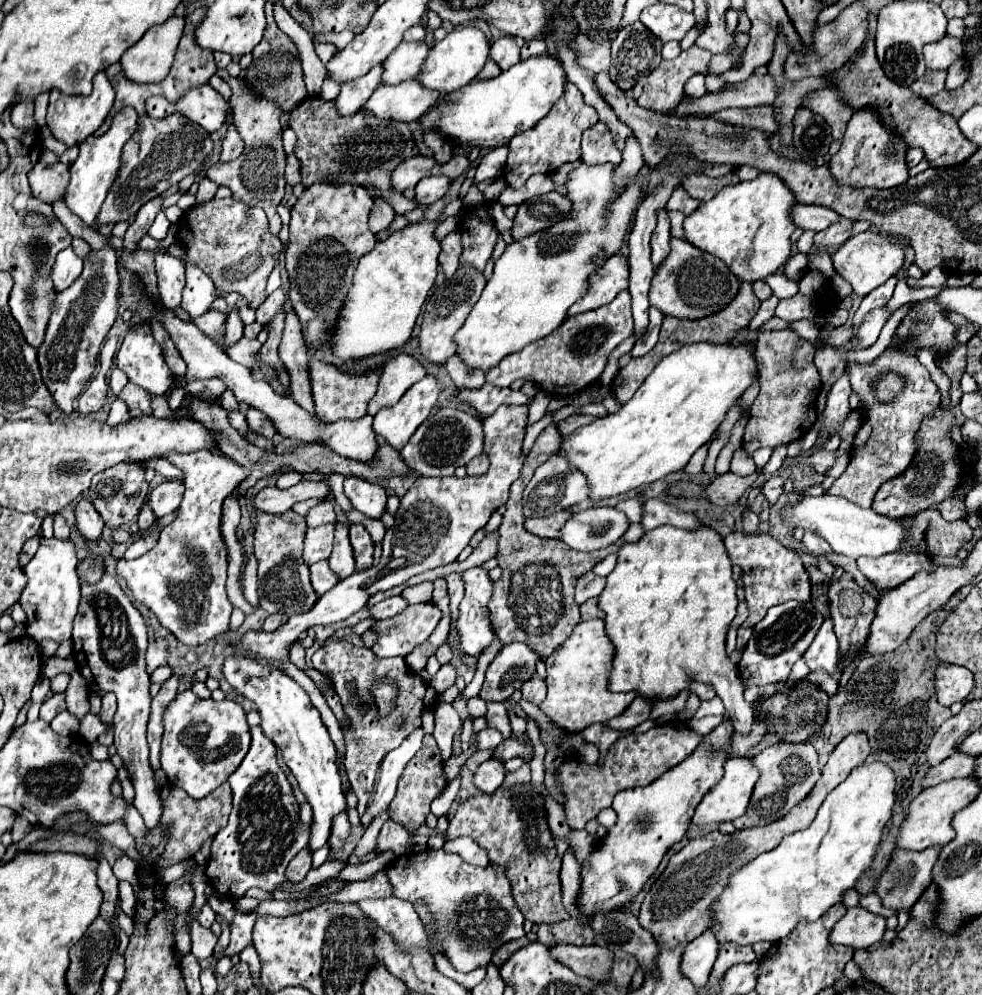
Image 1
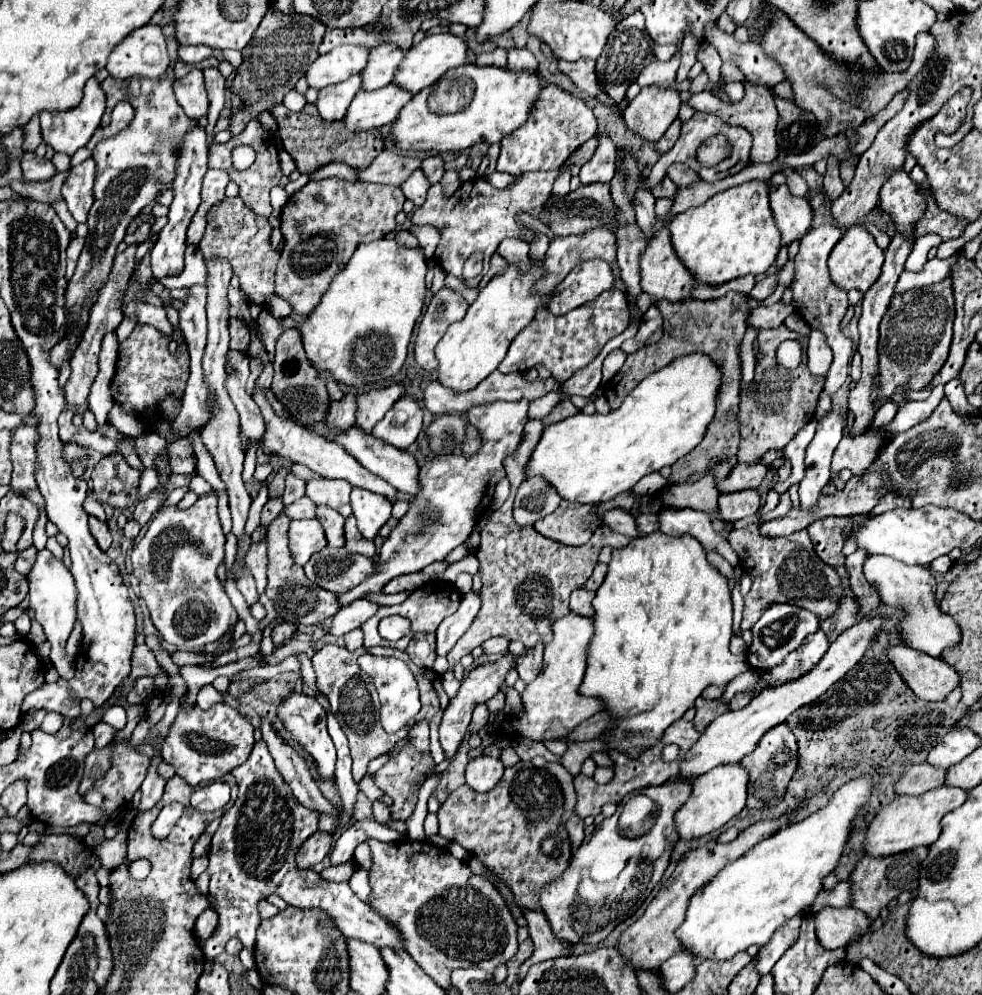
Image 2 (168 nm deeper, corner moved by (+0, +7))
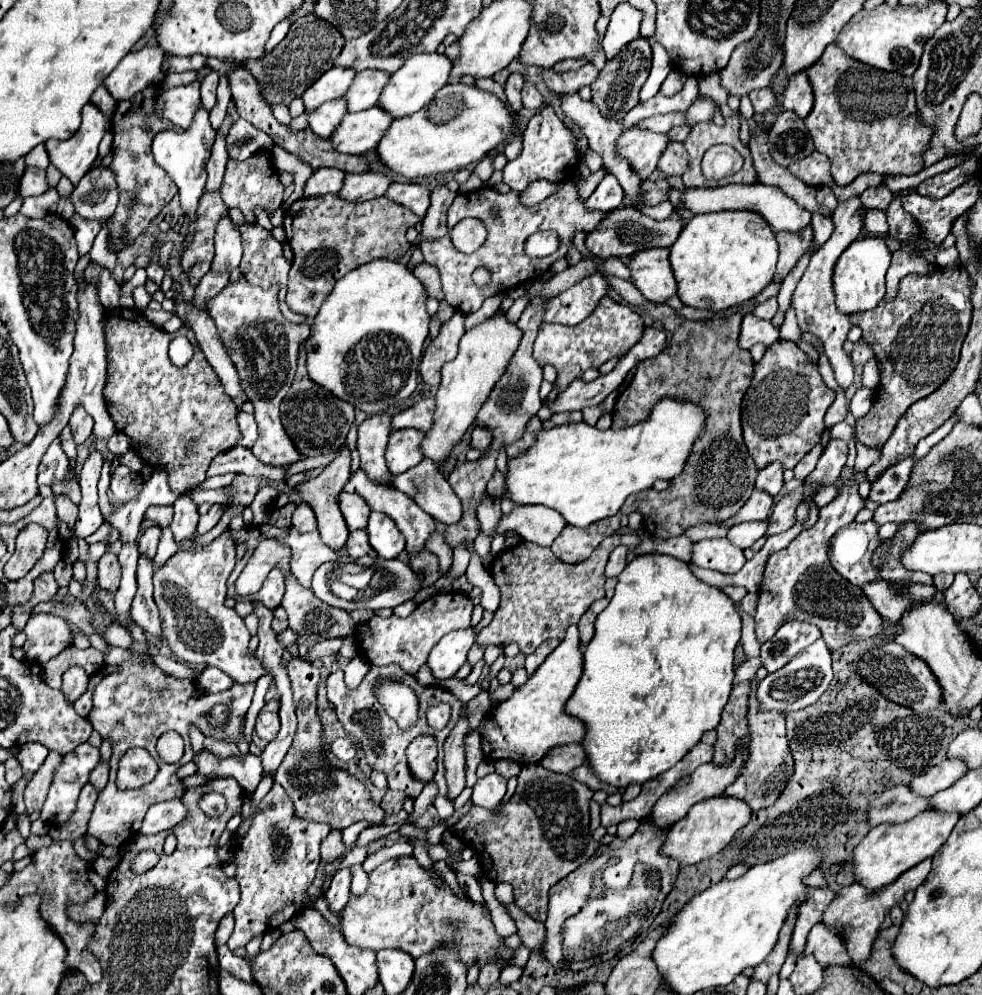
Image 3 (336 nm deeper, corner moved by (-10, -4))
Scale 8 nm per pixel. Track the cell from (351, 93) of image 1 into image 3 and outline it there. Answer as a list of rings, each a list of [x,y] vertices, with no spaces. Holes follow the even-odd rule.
[[[343,98],[329,100],[309,114],[309,128],[321,138],[329,138],[335,132],[337,124],[341,124],[345,114],[347,114],[347,108]]]

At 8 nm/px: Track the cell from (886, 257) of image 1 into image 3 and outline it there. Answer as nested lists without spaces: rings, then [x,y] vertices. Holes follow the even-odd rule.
[[[865,236],[855,240],[835,264],[833,288],[837,296],[837,310],[843,314],[855,314],[875,308],[885,294],[885,272],[891,262],[891,252],[881,236]]]

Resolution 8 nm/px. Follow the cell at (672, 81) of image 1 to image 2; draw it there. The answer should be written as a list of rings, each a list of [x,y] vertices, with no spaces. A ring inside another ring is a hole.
[[[643,87],[623,111],[625,127],[645,141],[657,141],[665,133],[665,129],[677,119],[679,107],[681,99],[677,91]]]

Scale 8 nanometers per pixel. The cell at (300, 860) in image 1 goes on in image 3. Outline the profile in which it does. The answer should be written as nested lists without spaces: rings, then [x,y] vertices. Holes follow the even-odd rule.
[[[331,830],[331,834],[321,842],[321,866],[333,864],[335,860],[341,858],[343,852],[345,852],[345,844],[341,842],[341,832]]]

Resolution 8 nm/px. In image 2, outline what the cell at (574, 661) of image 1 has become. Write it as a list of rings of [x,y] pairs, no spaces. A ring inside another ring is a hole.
[[[569,613],[561,617],[561,621],[555,621],[553,639],[545,647],[543,669],[539,677],[531,681],[521,693],[523,711],[519,715],[505,715],[497,731],[513,739],[517,735],[533,741],[559,739],[559,737],[565,737],[581,721],[585,721],[587,717],[603,709],[603,703],[599,699],[579,695],[579,685],[587,667],[585,653],[591,637],[593,637],[593,619]]]

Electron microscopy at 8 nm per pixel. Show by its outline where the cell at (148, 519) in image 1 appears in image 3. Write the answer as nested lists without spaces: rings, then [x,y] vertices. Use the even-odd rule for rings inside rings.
[[[139,554],[137,596],[133,600],[131,616],[145,632],[161,636],[161,620],[159,620],[159,612],[157,612],[157,606],[155,606],[155,600],[153,600],[151,576],[153,576],[153,560],[145,560],[145,556]]]

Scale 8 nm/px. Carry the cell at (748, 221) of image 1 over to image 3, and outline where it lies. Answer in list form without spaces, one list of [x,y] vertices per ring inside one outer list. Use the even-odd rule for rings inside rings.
[[[751,210],[697,214],[671,246],[677,296],[693,308],[725,310],[755,298],[775,276],[779,248],[775,230]]]

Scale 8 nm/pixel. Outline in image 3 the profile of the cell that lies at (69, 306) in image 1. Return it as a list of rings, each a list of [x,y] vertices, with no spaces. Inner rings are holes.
[[[151,84],[133,100],[119,100],[115,114],[111,118],[111,132],[113,132],[113,162],[109,170],[115,172],[117,180],[117,190],[119,190],[119,204],[115,208],[115,214],[107,220],[107,230],[109,230],[109,244],[121,240],[123,248],[129,248],[137,236],[141,236],[151,220],[163,210],[165,204],[171,202],[171,198],[177,194],[177,186],[169,178],[169,174],[157,166],[153,160],[151,152],[151,142],[157,132],[165,128],[177,130],[175,124],[169,124],[169,120],[161,120],[157,116],[155,104],[159,96],[159,86]]]

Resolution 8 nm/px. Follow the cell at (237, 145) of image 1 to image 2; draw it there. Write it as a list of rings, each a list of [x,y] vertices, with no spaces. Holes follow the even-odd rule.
[[[275,9],[267,11],[267,17],[255,31],[251,45],[241,51],[243,63],[237,69],[233,91],[237,91],[241,101],[251,109],[243,109],[241,113],[231,117],[229,131],[233,135],[239,135],[239,131],[243,131],[253,117],[267,111],[271,105],[279,105],[283,101],[285,93],[295,87],[295,83],[305,75],[309,65],[319,57],[317,47],[321,45],[325,29],[327,27],[321,21],[309,15],[297,15],[295,11],[285,15]]]

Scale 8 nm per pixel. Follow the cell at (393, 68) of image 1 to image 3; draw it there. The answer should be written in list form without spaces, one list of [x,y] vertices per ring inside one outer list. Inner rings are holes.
[[[381,70],[359,72],[355,76],[351,88],[345,94],[349,112],[361,112],[361,110],[377,106],[379,96],[381,96],[385,84],[389,82],[389,76],[391,76],[389,72],[381,72]]]

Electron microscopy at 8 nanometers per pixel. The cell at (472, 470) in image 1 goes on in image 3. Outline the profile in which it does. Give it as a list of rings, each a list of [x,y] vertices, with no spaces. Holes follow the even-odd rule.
[[[477,426],[471,432],[471,446],[477,448],[477,450],[481,450],[481,452],[485,452],[491,446],[491,432],[487,428],[479,428]]]

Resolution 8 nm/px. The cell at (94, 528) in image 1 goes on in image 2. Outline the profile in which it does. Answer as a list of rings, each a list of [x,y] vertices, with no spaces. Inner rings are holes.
[[[89,517],[89,529],[91,529],[91,535],[97,541],[99,549],[107,551],[111,547],[111,533],[109,533],[107,523],[103,523],[103,521],[95,519],[95,517]]]

